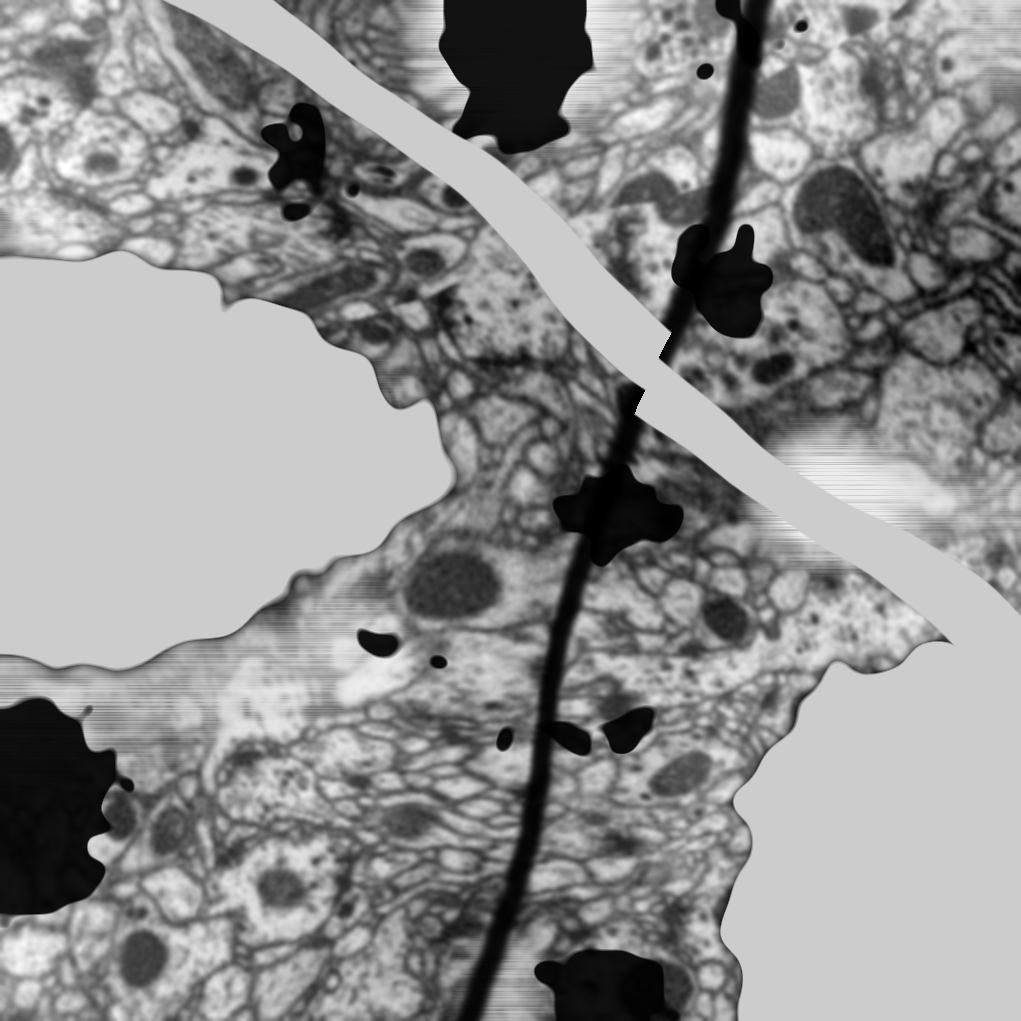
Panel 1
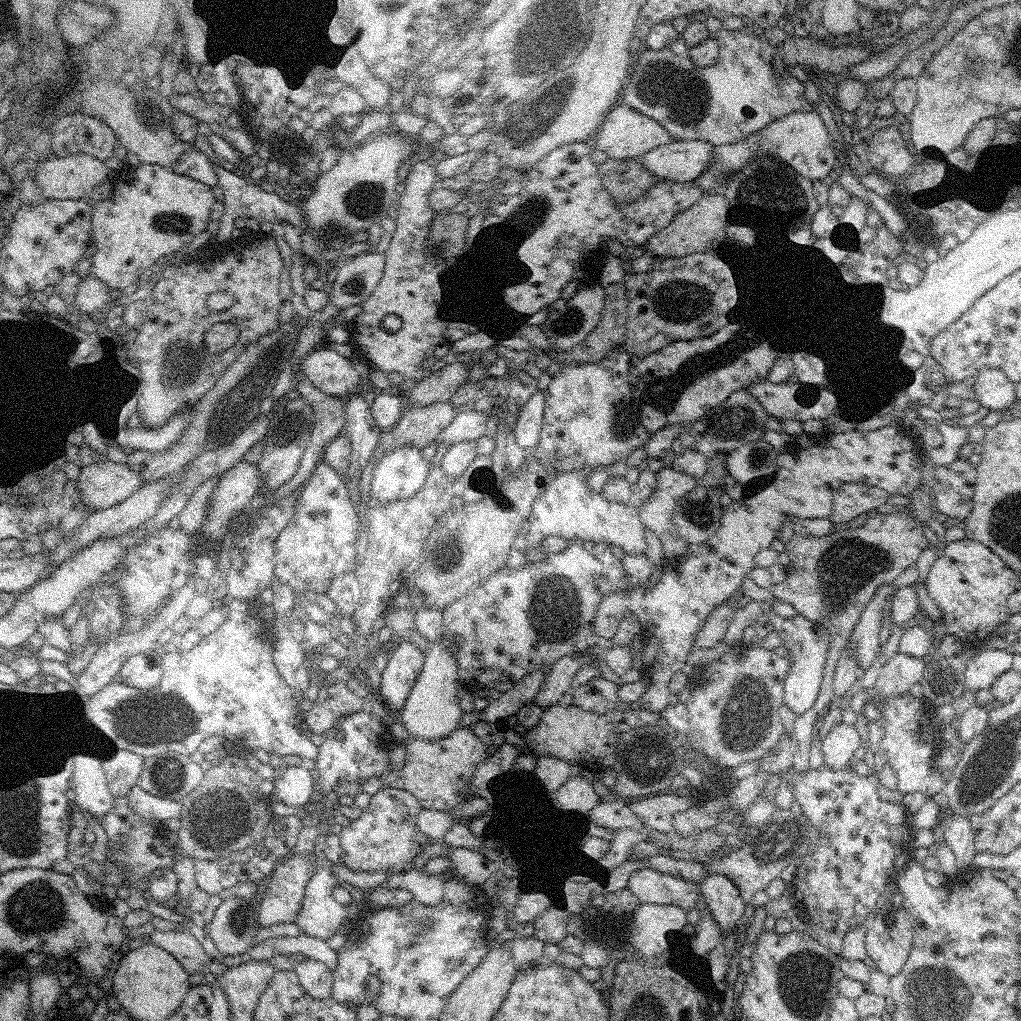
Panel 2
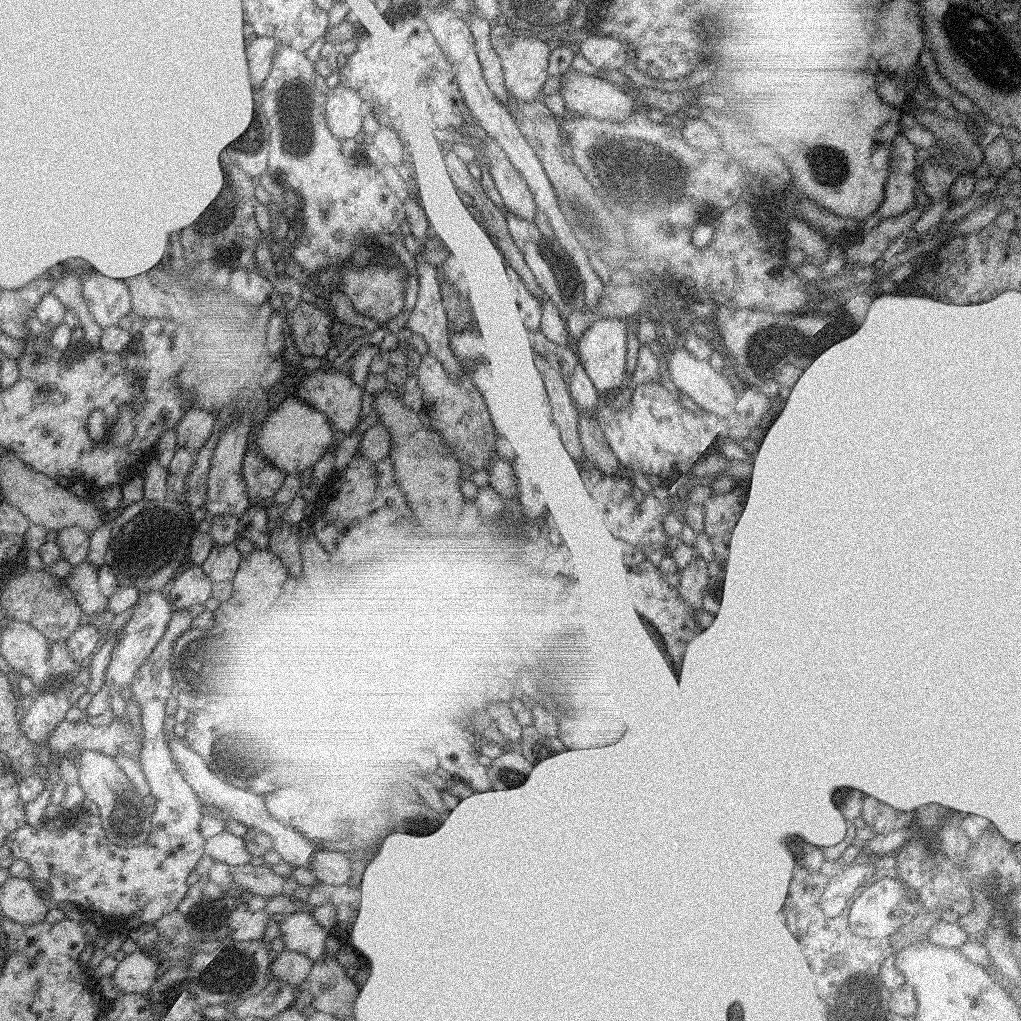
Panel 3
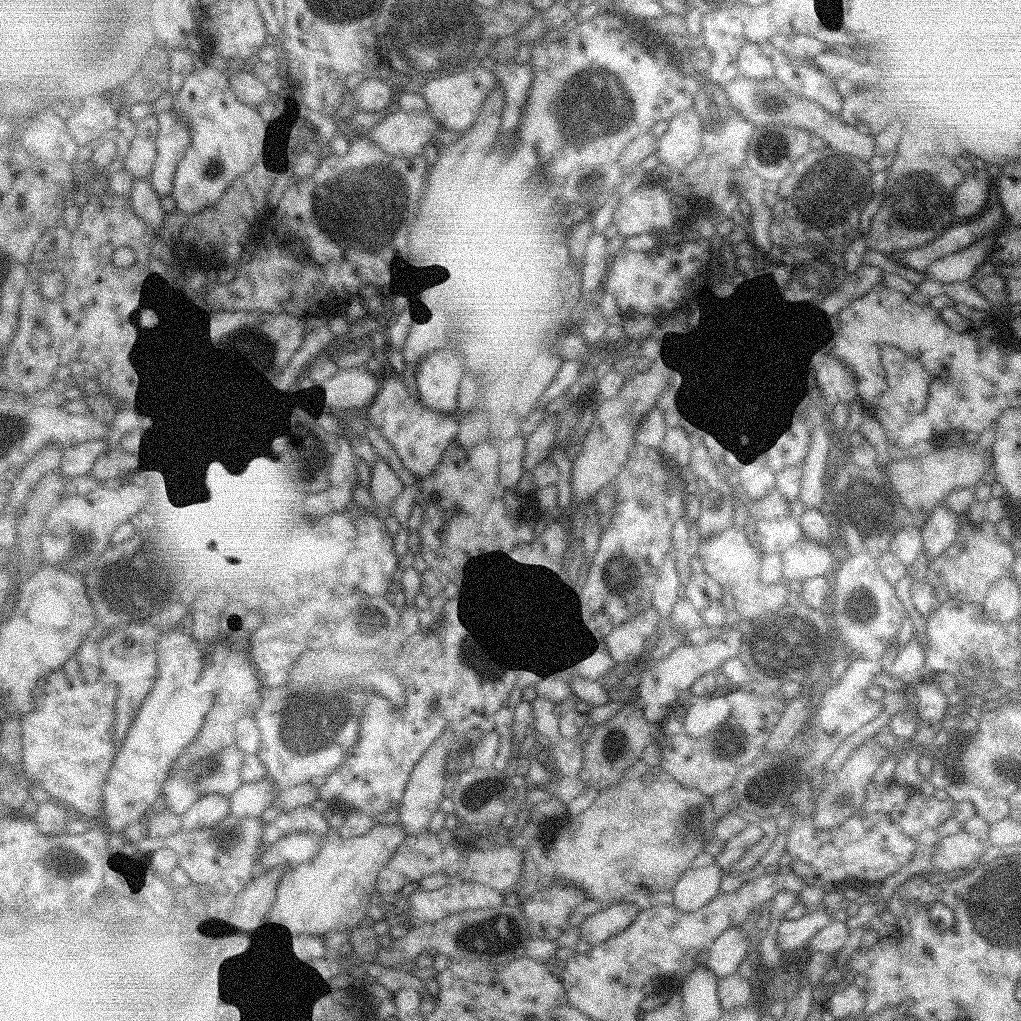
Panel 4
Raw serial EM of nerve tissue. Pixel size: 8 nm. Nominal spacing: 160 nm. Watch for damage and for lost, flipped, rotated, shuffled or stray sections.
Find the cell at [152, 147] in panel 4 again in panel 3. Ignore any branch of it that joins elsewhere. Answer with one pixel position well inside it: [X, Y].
[938, 182]

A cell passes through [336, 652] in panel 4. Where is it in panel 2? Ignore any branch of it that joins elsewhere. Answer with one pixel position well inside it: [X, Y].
[610, 332]

